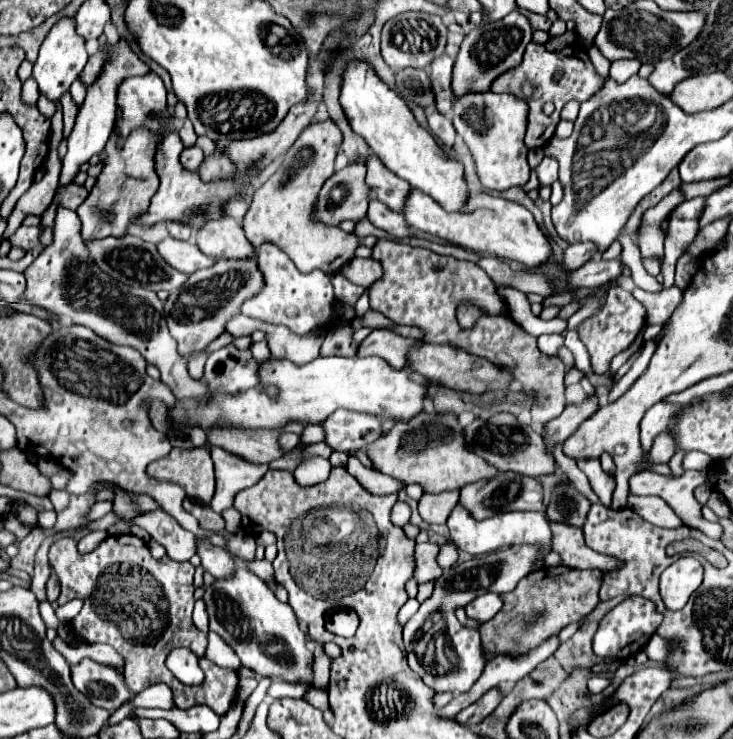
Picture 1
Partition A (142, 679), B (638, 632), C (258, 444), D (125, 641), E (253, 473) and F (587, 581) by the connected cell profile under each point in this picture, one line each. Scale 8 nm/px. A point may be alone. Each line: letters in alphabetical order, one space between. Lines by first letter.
A D
B
C
E
F

